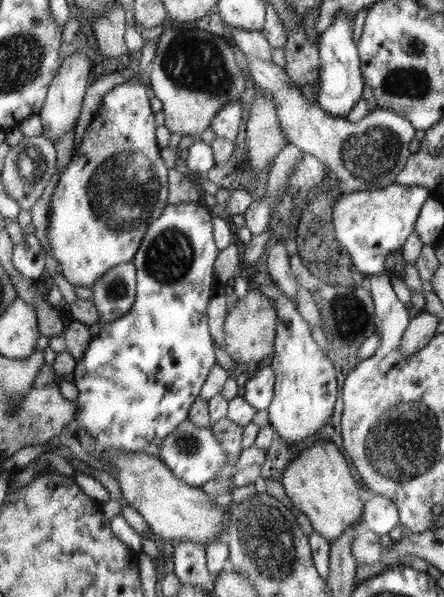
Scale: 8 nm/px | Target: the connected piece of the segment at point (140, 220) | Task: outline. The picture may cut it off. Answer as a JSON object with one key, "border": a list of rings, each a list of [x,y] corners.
{"border":[[[126,80],[125,83],[116,85],[116,87],[113,87],[106,93],[94,115],[93,121],[88,126],[82,143],[80,146],[74,148],[71,153],[70,162],[66,164],[66,169],[61,174],[59,182],[51,196],[51,201],[49,202],[49,208],[47,210],[47,237],[50,240],[52,257],[56,258],[62,266],[63,278],[66,278],[73,286],[95,286],[97,280],[100,280],[101,276],[107,274],[111,268],[119,266],[119,264],[133,262],[137,252],[139,252],[142,240],[145,238],[147,228],[169,206],[170,198],[166,198],[166,196],[170,196],[170,192],[166,192],[166,188],[170,188],[170,184],[166,182],[168,180],[166,176],[168,176],[168,172],[170,171],[166,168],[164,160],[160,158],[160,148],[156,144],[154,130],[156,130],[156,124],[154,124],[154,114],[150,110],[150,100],[148,100],[146,88],[140,83],[132,84],[130,80]]]}

